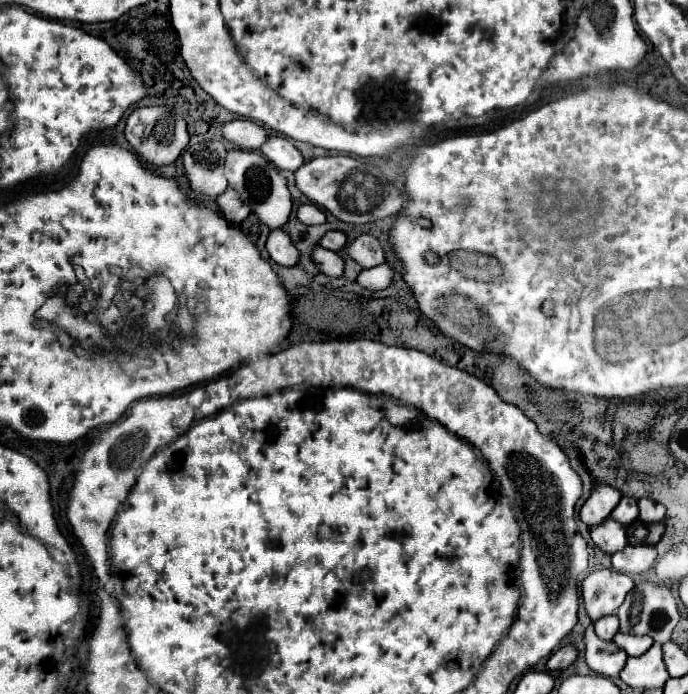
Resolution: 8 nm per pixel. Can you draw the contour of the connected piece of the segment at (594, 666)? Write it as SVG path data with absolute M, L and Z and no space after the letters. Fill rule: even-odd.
M589 626L585 632L585 660L593 672L613 678L621 672L627 654L613 640L599 638L593 626Z

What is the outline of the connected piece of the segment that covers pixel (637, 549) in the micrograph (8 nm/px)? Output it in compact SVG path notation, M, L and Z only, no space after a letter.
M627 544L623 550L611 556L613 570L623 574L641 574L653 568L657 560L657 550L651 544Z

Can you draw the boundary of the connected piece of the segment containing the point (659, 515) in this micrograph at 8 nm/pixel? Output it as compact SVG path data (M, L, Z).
M641 498L639 500L639 520L645 524L661 522L665 518L665 506L657 504L651 498Z

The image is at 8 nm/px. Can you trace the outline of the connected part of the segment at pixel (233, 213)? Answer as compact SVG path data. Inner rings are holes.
M227 188L217 198L217 204L219 204L223 216L231 222L243 222L251 214L249 204L243 204L243 200L239 200L239 192L235 192L235 188Z

